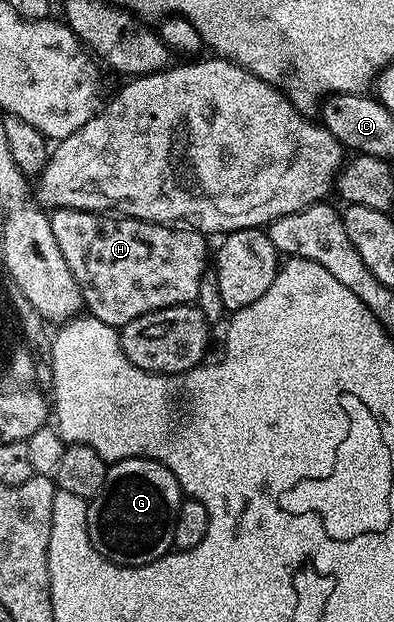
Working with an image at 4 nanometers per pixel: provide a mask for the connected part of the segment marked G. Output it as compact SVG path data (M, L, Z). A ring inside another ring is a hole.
M143 456L113 461L106 469L103 486L88 504L88 534L92 538L92 546L106 559L123 566L150 564L153 560L159 560L174 548L174 514L183 499L183 490L172 470L160 462Z

